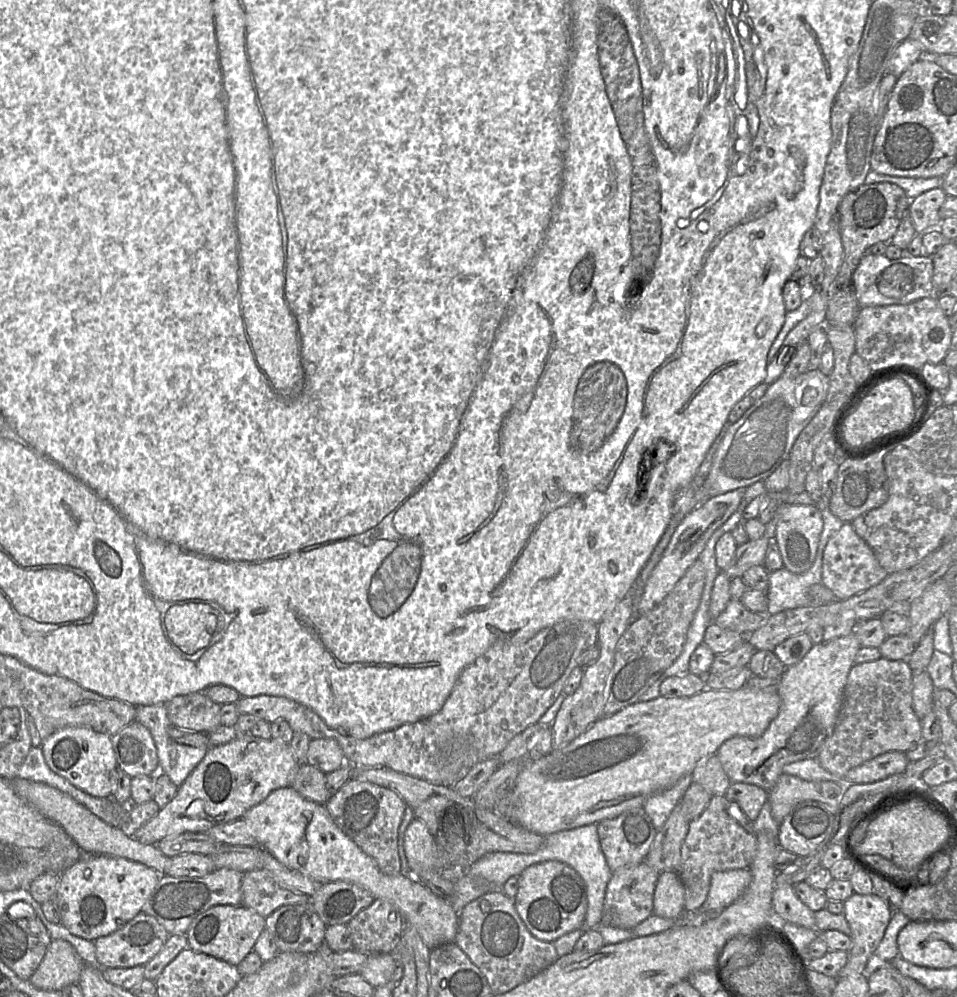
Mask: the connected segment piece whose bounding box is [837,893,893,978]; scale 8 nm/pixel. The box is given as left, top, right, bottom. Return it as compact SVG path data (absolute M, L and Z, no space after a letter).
M853 893L844 902L843 915L851 929L851 947L848 951L846 965L839 971L837 978L849 977L852 975L864 974L864 968L869 957L878 948L885 930L890 922L893 911L884 900L876 894L860 895Z

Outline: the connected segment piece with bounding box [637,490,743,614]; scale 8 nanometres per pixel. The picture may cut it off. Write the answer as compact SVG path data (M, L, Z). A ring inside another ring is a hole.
M733 490L700 503L678 525L659 563L648 578L637 603L637 614L645 614L657 606L698 559L707 541L737 510L743 490Z

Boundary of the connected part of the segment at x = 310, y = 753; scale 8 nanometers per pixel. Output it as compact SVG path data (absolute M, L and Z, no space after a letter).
M313 739L309 744L305 763L327 774L337 770L346 762L343 750L335 740Z

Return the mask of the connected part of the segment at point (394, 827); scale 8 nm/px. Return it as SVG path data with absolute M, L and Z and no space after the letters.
M352 778L324 804L336 825L387 875L400 873L398 830L407 804L393 790Z

